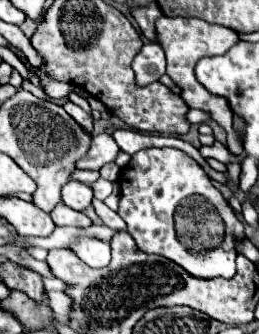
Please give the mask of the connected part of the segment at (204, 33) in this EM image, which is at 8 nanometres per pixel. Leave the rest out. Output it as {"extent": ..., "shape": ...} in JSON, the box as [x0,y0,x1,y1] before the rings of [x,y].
{"extent":[156,17,242,157],"shape":[[[160,17],[156,21],[156,43],[164,49],[166,53],[166,59],[168,59],[168,69],[166,69],[166,75],[182,89],[180,91],[180,97],[184,99],[184,103],[190,107],[190,109],[200,109],[200,111],[206,111],[210,113],[210,117],[222,125],[228,133],[228,151],[234,155],[234,157],[240,157],[242,155],[242,143],[240,143],[240,137],[236,135],[236,131],[232,129],[232,111],[230,111],[230,105],[226,105],[226,99],[218,99],[214,95],[210,95],[194,77],[194,65],[198,59],[206,57],[206,55],[222,55],[224,51],[230,49],[230,45],[238,43],[238,33],[232,31],[232,29],[226,29],[222,25],[210,25],[202,19],[186,19],[186,17]]]}

